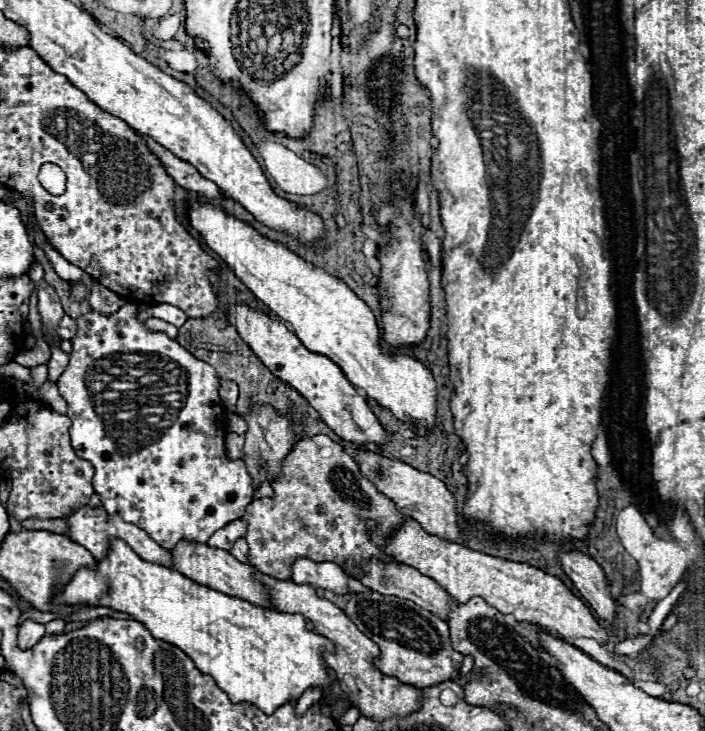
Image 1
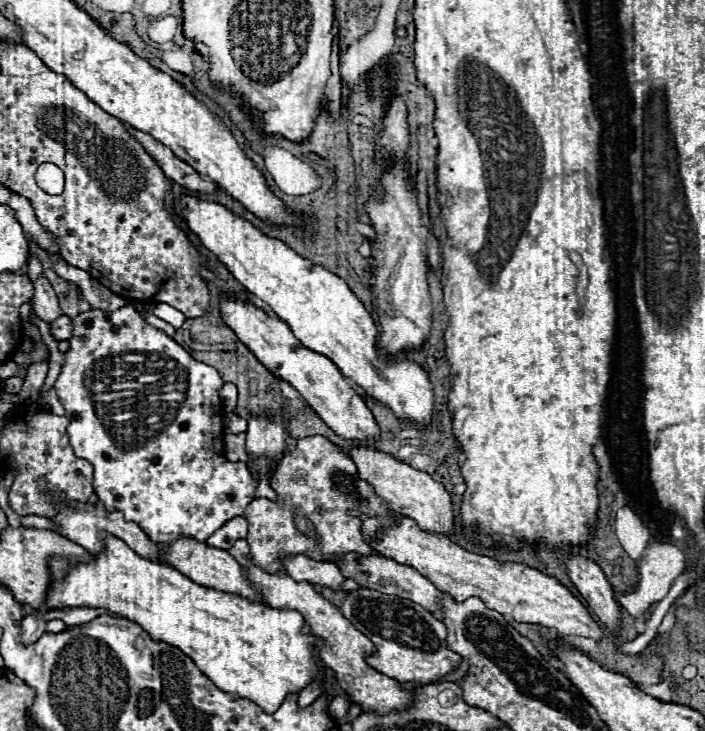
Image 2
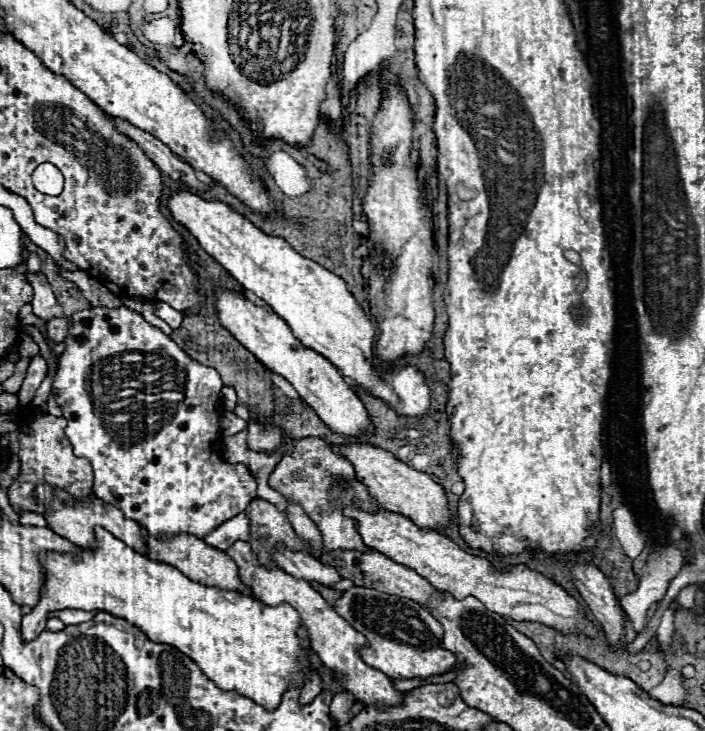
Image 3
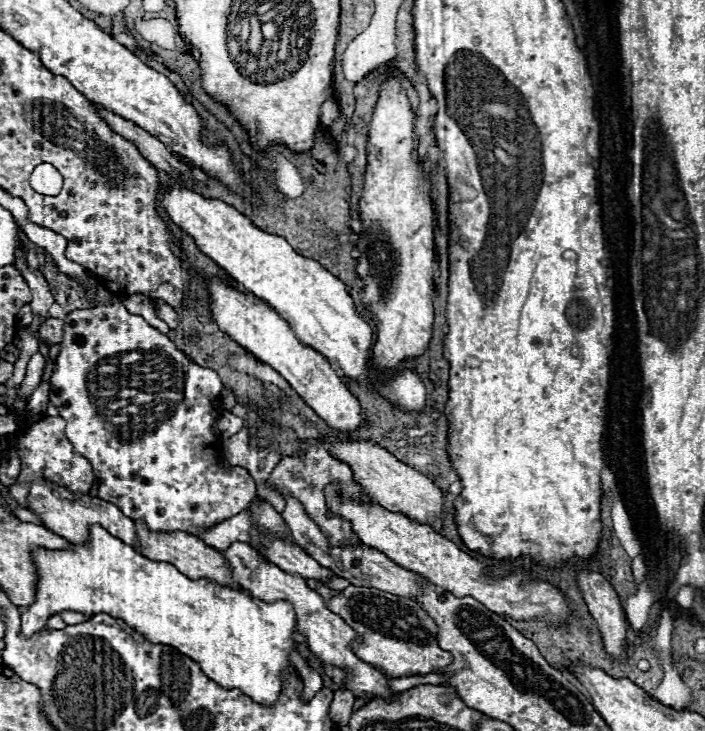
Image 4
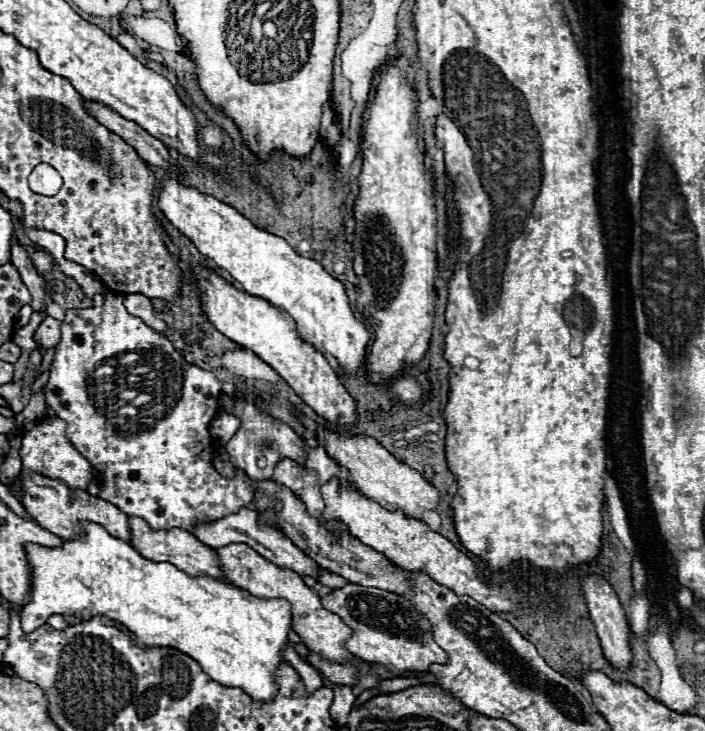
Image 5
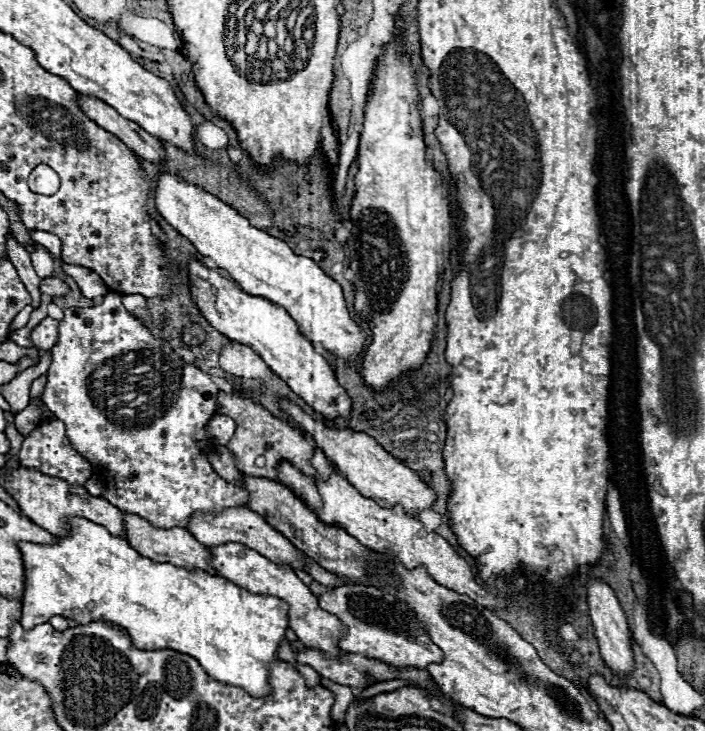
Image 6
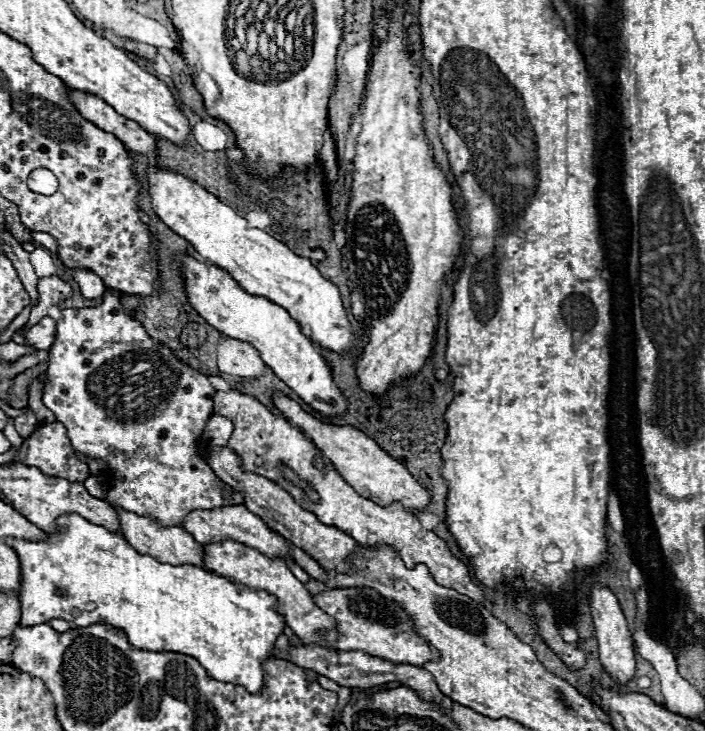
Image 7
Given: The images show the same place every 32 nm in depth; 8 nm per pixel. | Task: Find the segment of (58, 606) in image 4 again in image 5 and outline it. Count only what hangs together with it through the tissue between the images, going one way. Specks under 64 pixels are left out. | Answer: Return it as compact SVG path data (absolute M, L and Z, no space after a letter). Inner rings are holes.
M82 522L82 534L64 540L58 548L38 548L38 544L30 544L26 558L30 560L30 572L34 572L34 584L30 584L30 600L20 612L24 632L46 624L52 614L72 614L80 622L88 622L94 616L108 616L124 624L138 646L176 648L194 658L202 670L222 686L242 688L254 700L266 702L274 698L274 670L284 662L280 652L288 644L288 632L292 630L292 614L286 600L264 600L230 582L210 576L188 576L168 562L152 562L140 556L128 542L110 536L104 526L94 522Z

